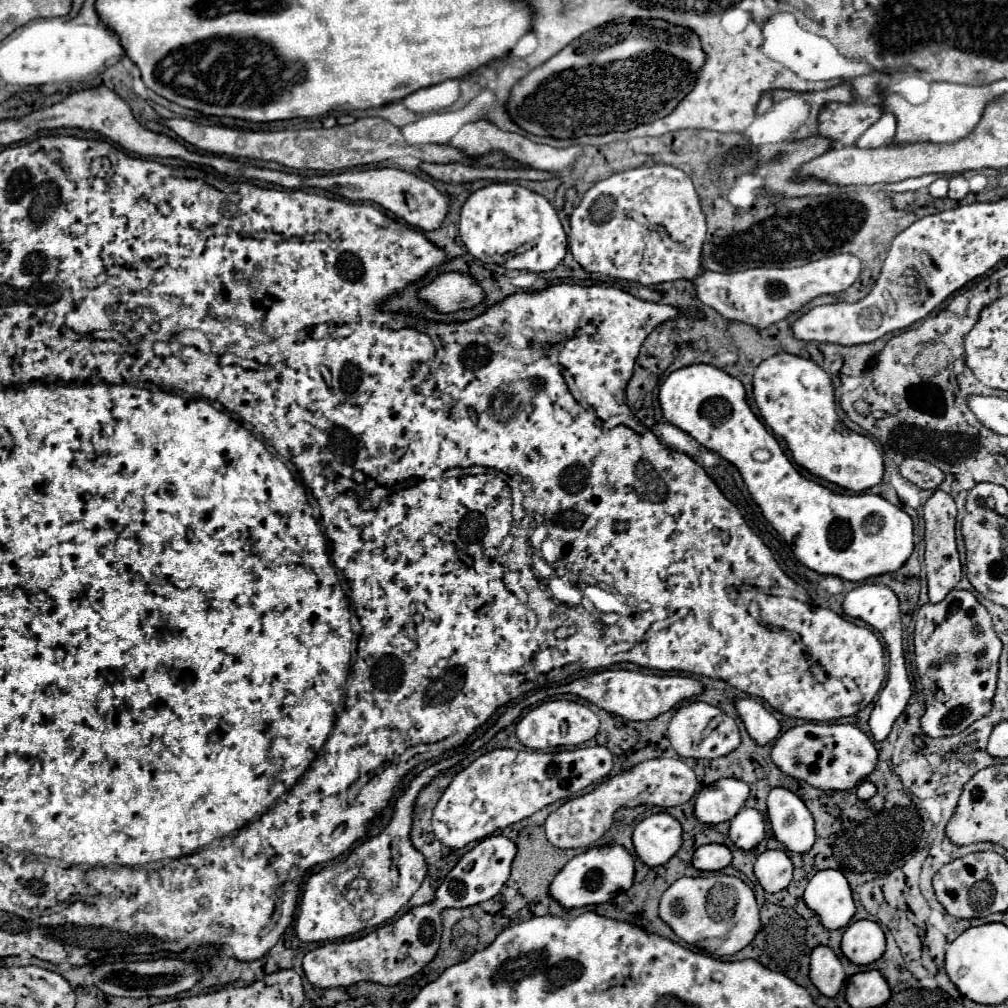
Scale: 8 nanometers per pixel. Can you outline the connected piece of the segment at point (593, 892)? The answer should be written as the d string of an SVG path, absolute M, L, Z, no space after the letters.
M603 845L593 847L577 857L573 857L553 879L551 897L557 899L565 909L597 905L611 901L617 893L627 891L633 885L635 859L623 845Z

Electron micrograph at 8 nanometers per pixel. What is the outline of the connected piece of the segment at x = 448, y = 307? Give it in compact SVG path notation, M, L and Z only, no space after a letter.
M449 271L437 275L431 283L423 285L417 291L417 297L437 313L453 313L461 309L473 309L483 303L485 291L471 275Z

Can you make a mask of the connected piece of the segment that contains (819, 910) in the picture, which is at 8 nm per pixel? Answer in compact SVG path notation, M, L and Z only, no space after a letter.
M837 869L817 871L803 895L827 929L847 927L855 915L855 901L845 875Z

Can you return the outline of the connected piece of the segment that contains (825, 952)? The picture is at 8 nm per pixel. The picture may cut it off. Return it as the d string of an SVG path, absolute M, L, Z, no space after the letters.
M817 945L811 951L811 973L813 985L827 997L835 997L845 983L845 971L835 955L835 951L827 945Z

